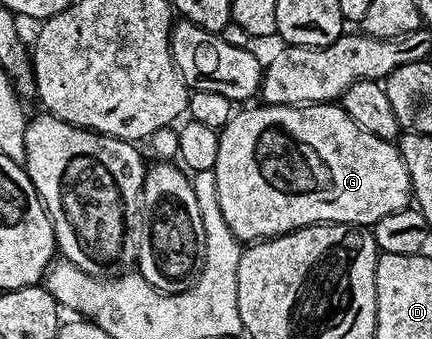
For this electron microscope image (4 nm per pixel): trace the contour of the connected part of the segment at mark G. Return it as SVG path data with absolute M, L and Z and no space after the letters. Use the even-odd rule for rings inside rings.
M262 103L261 108L245 106L242 112L234 111L229 121L219 132L219 158L215 158L213 173L215 174L215 190L219 194L219 210L223 210L223 218L227 226L231 226L231 234L235 234L242 242L267 240L274 236L285 236L296 228L308 228L310 224L352 224L354 226L372 226L379 218L387 218L387 214L410 207L413 200L411 178L407 174L407 166L401 157L400 147L396 143L379 138L367 130L363 130L336 103L327 104L278 104Z

